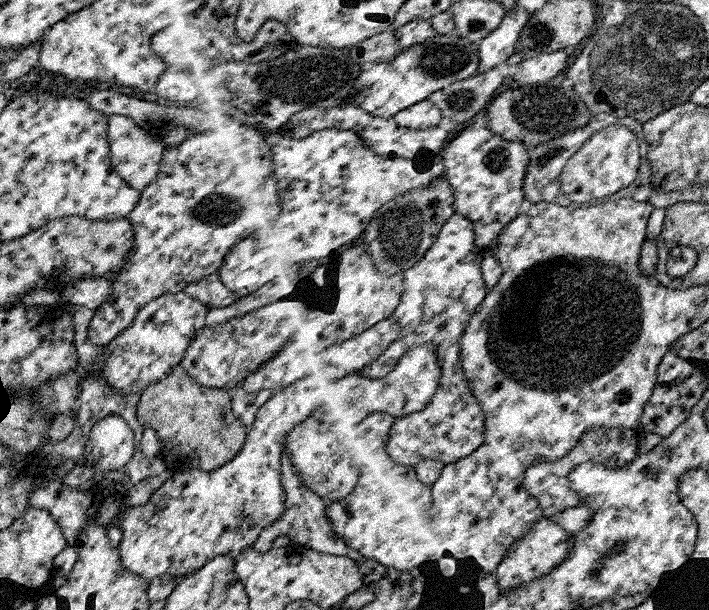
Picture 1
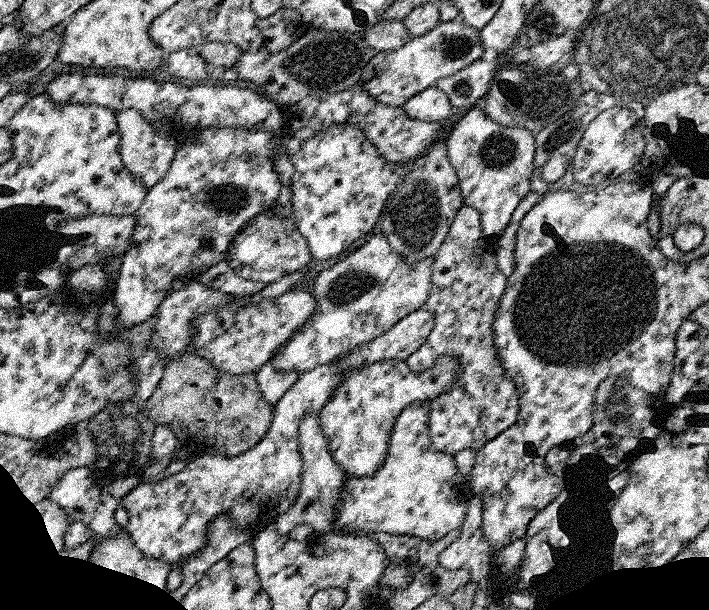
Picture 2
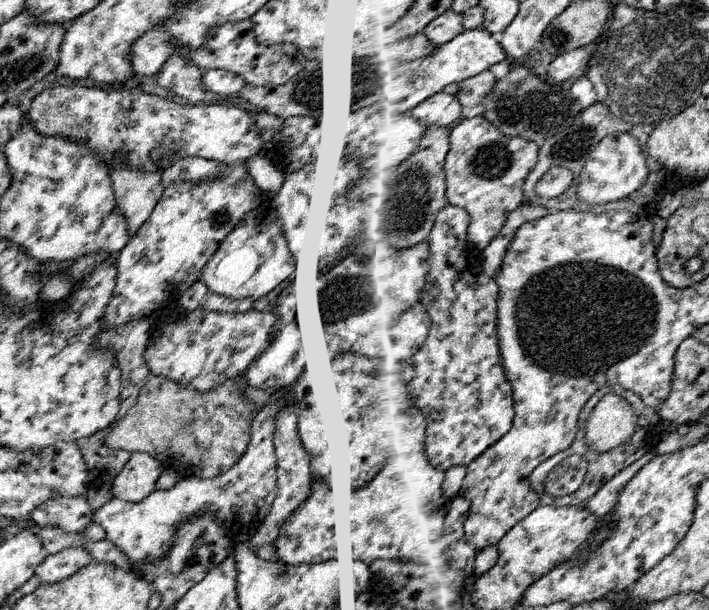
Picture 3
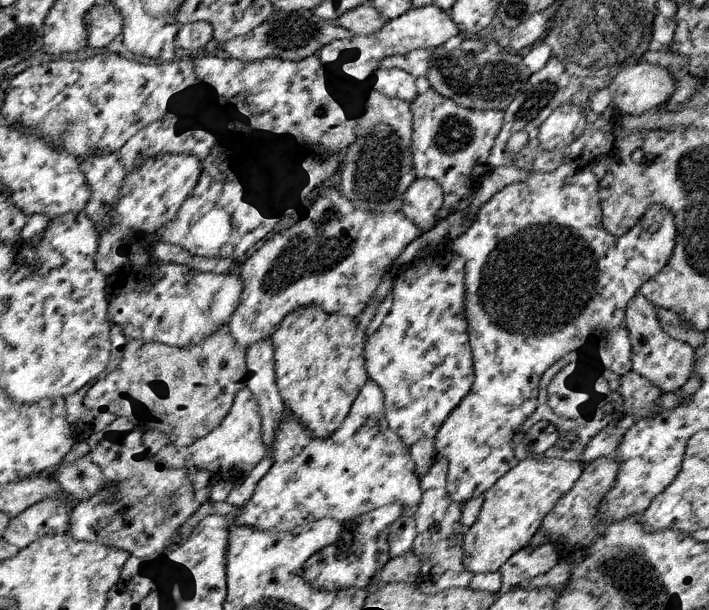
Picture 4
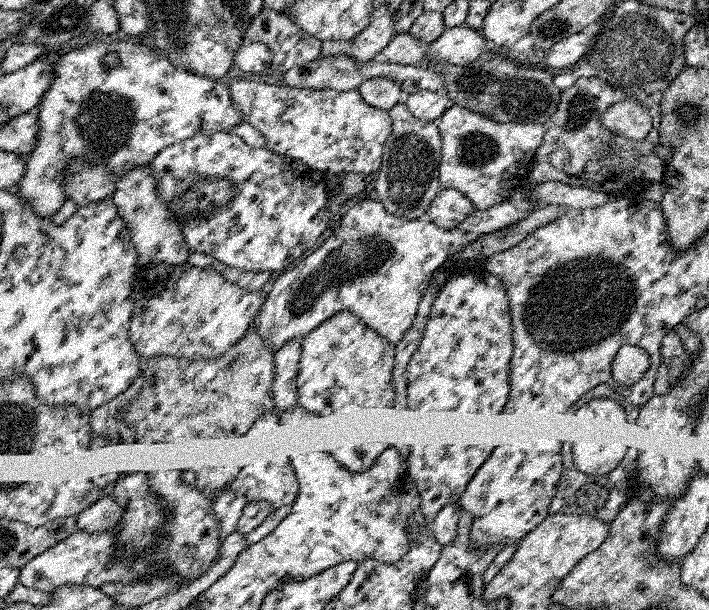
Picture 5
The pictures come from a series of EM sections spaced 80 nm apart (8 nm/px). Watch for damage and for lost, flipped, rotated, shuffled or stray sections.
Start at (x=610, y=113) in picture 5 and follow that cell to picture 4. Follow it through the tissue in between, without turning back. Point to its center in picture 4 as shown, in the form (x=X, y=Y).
(x=639, y=89)

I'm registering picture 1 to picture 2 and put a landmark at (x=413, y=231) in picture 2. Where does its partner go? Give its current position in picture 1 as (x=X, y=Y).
(x=399, y=232)

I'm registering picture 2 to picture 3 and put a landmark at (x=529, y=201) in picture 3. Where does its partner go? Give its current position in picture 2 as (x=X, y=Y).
(x=536, y=187)

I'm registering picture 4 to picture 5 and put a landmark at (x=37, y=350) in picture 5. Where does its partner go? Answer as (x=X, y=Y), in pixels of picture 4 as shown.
(x=12, y=339)

